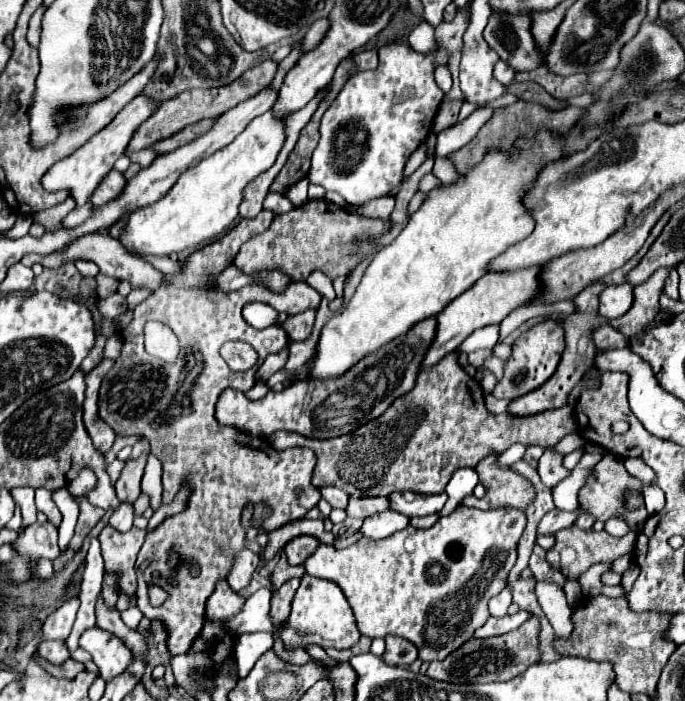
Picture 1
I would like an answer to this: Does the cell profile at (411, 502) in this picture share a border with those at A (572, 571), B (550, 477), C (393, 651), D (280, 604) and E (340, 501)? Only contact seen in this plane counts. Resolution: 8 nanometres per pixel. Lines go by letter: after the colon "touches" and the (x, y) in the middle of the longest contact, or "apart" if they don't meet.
A: apart
B: apart
C: apart
D: apart
E: apart

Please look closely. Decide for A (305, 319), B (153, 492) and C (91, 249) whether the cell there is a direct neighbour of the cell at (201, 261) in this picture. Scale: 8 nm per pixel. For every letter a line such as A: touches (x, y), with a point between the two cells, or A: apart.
A: touches (303, 312)
B: touches (161, 475)
C: touches (160, 282)

